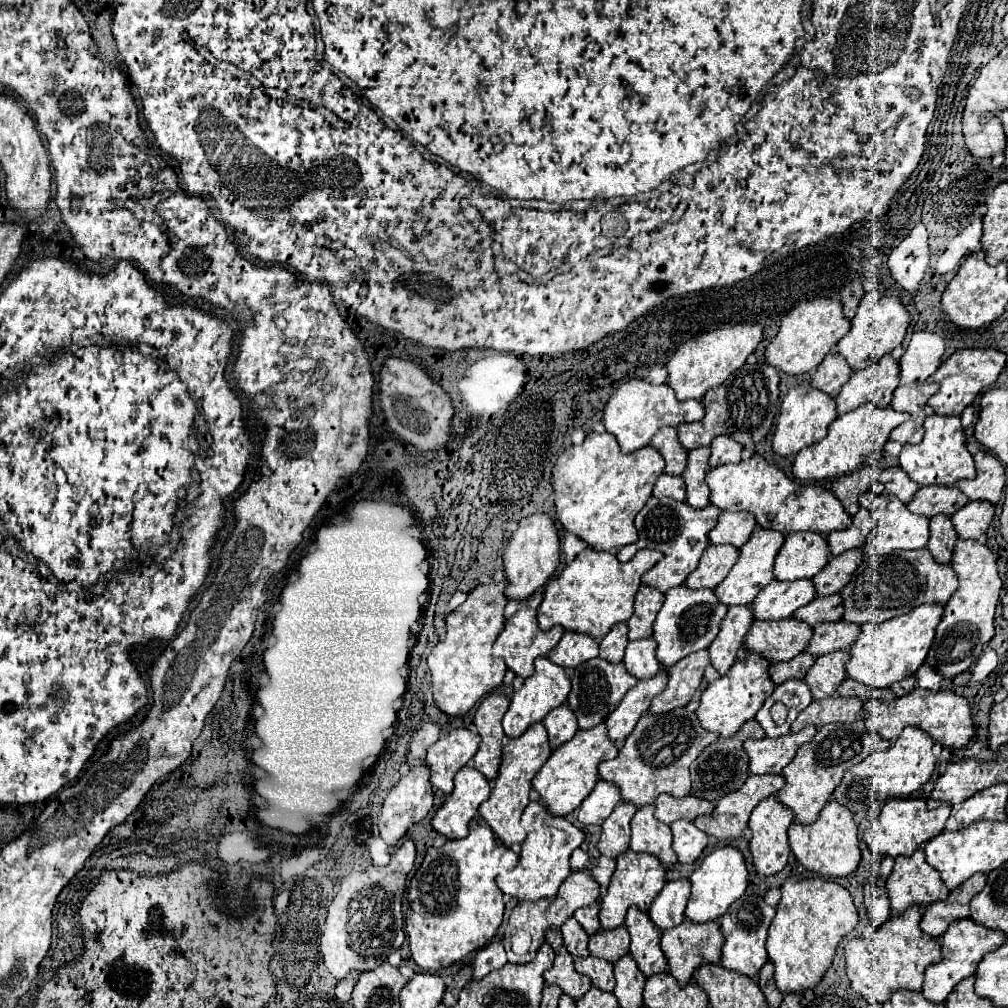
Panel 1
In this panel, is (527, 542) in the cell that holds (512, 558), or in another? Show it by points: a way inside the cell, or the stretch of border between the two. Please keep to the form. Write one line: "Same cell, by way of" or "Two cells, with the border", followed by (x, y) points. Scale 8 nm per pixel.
Same cell, by way of (522, 553)

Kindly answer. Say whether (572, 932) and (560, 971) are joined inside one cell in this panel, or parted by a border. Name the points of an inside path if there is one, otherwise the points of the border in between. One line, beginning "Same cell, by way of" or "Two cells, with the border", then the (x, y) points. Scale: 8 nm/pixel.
Two cells, with the border (560, 930), (563, 937), (564, 949), (566, 949), (566, 951), (572, 956), (572, 959), (574, 961)

